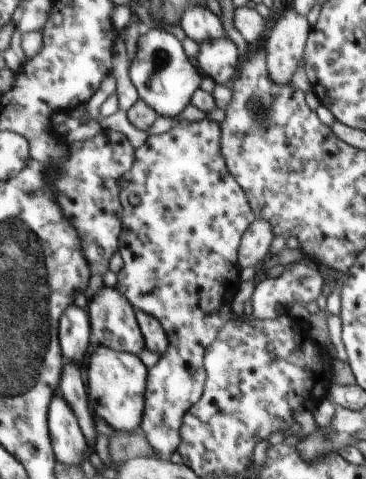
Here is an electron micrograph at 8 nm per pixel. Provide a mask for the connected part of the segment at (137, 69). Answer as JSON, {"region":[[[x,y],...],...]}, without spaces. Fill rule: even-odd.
{"region":[[[159,27],[143,29],[136,43],[136,56],[129,68],[129,77],[139,97],[156,111],[158,116],[177,116],[190,104],[191,96],[200,88],[203,76],[184,52],[182,42]]]}

